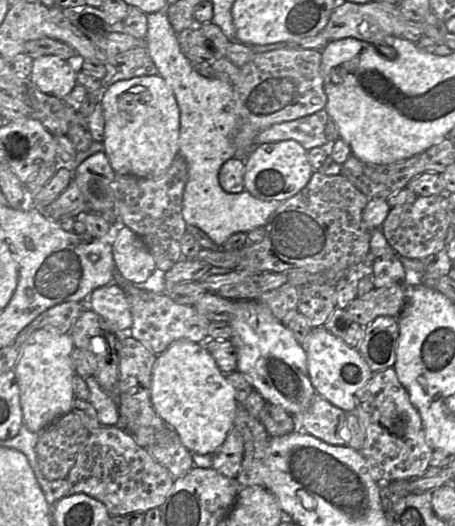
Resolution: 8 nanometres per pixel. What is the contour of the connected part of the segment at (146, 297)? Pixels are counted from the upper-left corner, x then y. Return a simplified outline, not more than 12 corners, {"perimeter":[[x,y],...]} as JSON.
{"perimeter":[[163,279],[123,288],[129,335],[155,355],[205,343],[211,321],[163,293]]}

